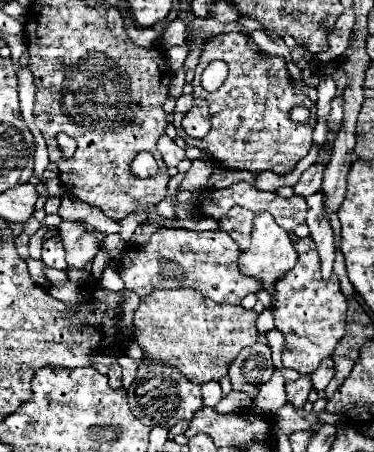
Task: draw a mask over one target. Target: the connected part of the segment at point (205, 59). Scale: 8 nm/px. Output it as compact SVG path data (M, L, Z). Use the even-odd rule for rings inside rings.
M229 32L219 34L213 40L209 40L203 48L201 62L195 68L193 88L195 92L191 96L181 96L175 106L175 128L177 134L189 144L197 146L199 150L205 150L211 154L211 158L229 170L249 170L249 172L263 172L271 170L275 174L287 174L295 168L295 164L307 156L311 144L313 144L313 128L317 118L315 102L311 102L303 94L293 94L289 86L289 74L285 66L285 58L271 56L259 50L259 46L251 40L247 34ZM211 60L223 60L229 66L229 76L223 82L223 86L215 92L207 92L205 100L211 108L211 120L213 128L203 140L195 140L191 136L185 136L185 130L181 126L181 120L185 112L191 110L193 100L201 98L201 72L207 68ZM295 104L301 104L309 108L309 124L295 124L291 120L291 108Z

